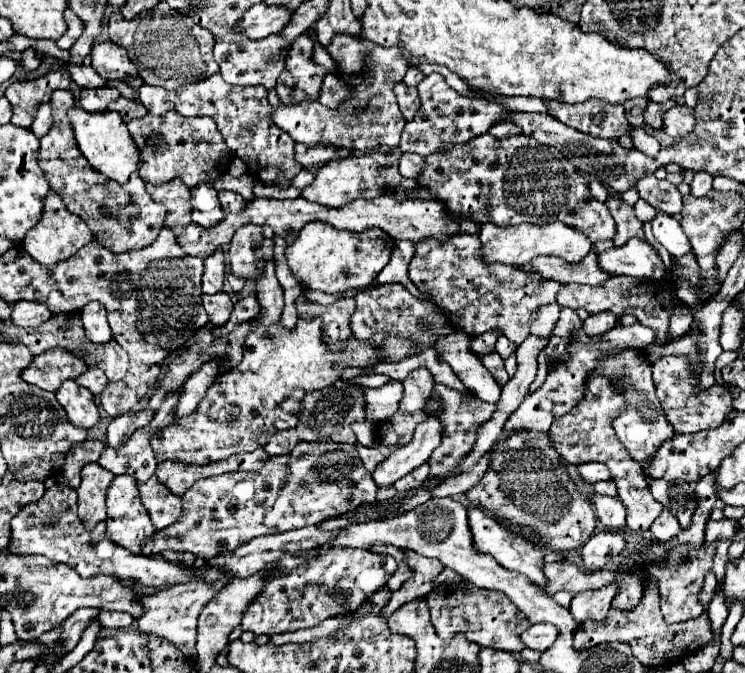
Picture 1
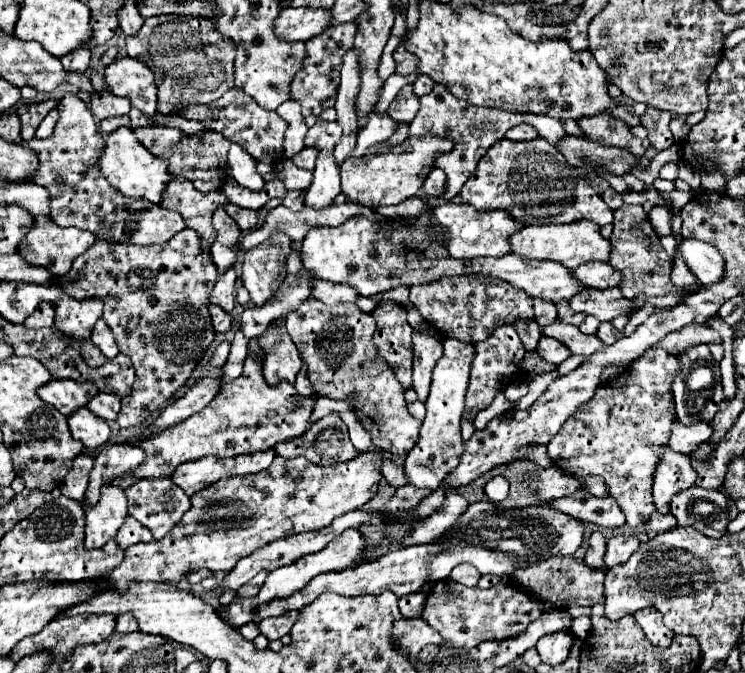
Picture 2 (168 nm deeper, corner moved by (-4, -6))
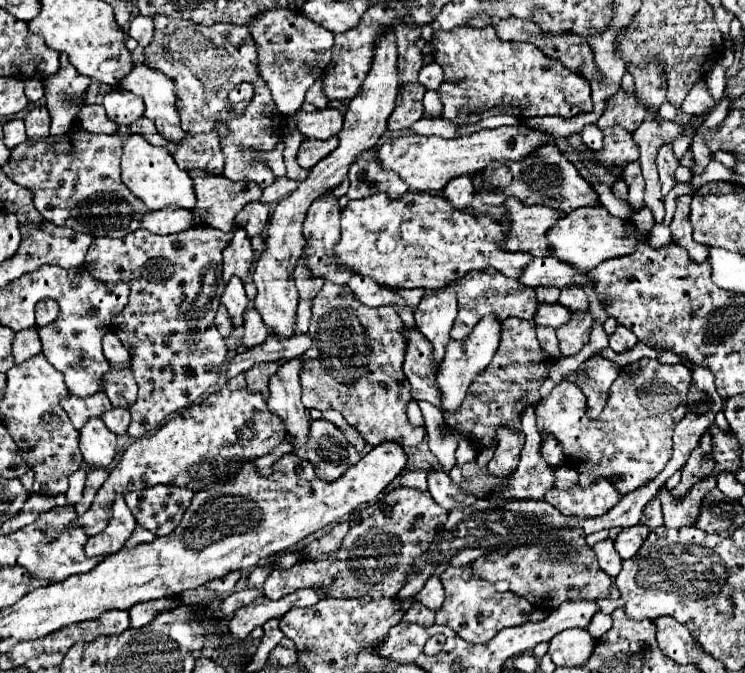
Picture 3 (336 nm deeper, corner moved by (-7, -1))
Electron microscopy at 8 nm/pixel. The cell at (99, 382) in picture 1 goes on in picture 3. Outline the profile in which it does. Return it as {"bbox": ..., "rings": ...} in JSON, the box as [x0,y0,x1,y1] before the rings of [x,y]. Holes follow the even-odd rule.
{"bbox":[102,409,130,435],"rings":[[[110,409],[108,413],[104,413],[102,421],[104,421],[104,425],[108,425],[108,429],[112,433],[124,435],[130,425],[130,413],[128,413],[128,409]]]}

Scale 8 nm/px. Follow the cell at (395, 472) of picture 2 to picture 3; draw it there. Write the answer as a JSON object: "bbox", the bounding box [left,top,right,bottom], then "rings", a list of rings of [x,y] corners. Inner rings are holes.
{"bbox":[400,471,428,491],"rings":[[[408,471],[400,477],[400,483],[410,489],[428,491],[428,473],[426,471]]]}

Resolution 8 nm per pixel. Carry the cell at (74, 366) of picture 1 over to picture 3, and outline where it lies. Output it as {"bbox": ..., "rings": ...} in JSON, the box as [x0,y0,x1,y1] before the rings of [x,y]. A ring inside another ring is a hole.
{"bbox":[60,393,112,431],"rings":[[[96,393],[96,397],[66,397],[60,401],[68,417],[72,419],[72,425],[80,431],[84,423],[92,417],[102,417],[108,409],[112,409],[112,403],[108,401],[106,393]]]}

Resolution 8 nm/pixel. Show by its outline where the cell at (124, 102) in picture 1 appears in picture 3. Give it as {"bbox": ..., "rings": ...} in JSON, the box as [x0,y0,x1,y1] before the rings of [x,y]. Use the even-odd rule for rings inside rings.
{"bbox":[80,105,118,135],"rings":[[[84,105],[80,111],[80,127],[86,133],[104,133],[114,135],[118,125],[108,119],[102,105]]]}

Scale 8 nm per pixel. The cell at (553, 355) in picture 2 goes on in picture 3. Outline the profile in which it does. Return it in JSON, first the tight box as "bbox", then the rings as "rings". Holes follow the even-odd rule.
{"bbox":[556,313,594,357],"rings":[[[584,313],[584,315],[570,317],[566,325],[556,330],[560,351],[564,357],[576,355],[588,343],[592,325],[594,325],[594,317],[590,313]]]}

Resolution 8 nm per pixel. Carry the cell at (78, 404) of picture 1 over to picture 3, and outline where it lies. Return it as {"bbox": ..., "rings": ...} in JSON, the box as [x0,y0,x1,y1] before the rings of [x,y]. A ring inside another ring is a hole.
{"bbox":[80,419,116,469],"rings":[[[92,419],[88,421],[88,425],[84,425],[84,429],[80,431],[80,451],[84,461],[92,467],[92,469],[106,469],[110,467],[110,463],[116,457],[116,435],[108,433],[106,425],[100,419]]]}

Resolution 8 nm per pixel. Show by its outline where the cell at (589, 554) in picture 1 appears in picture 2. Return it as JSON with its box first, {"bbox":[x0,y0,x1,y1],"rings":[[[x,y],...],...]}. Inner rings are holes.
{"bbox":[605,534,639,568],"rings":[[[619,534],[607,540],[607,552],[605,552],[605,566],[613,568],[629,560],[629,554],[633,554],[639,548],[639,540],[633,534]]]}

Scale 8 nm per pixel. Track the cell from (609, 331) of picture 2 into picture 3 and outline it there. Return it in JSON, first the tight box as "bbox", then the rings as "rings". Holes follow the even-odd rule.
{"bbox":[610,327,638,353],"rings":[[[616,327],[616,331],[610,335],[610,349],[616,351],[616,353],[628,351],[628,349],[632,349],[636,343],[638,343],[636,335],[634,335],[630,329],[624,329],[624,327]]]}

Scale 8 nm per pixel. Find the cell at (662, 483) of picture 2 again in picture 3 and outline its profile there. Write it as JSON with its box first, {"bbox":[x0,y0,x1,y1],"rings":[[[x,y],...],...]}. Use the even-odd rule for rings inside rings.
{"bbox":[662,477,716,527],"rings":[[[706,477],[700,483],[694,485],[694,489],[690,489],[690,493],[680,499],[678,503],[672,501],[670,497],[662,499],[662,511],[664,511],[664,525],[666,527],[690,527],[696,525],[698,515],[700,515],[700,505],[706,493],[710,493],[716,487],[716,479],[714,477]]]}

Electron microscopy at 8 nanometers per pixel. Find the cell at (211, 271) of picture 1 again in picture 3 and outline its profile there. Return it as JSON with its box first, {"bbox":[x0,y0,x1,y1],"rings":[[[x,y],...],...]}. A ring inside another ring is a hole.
{"bbox":[220,277,248,327],"rings":[[[232,277],[232,281],[226,285],[224,295],[222,295],[220,301],[228,309],[232,321],[234,321],[234,327],[240,327],[244,323],[242,315],[244,315],[244,311],[248,307],[248,297],[244,293],[244,283],[236,281],[236,277]]]}

